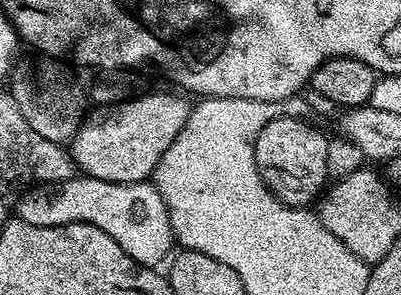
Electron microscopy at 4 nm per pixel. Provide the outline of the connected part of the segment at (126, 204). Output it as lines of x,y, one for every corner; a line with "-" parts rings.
75,175
65,182
35,185
17,198
16,218
27,224
47,228
81,222
95,225
110,234
129,257
145,266
158,266
157,263
170,254
169,249
175,243
166,203
149,181
117,183

